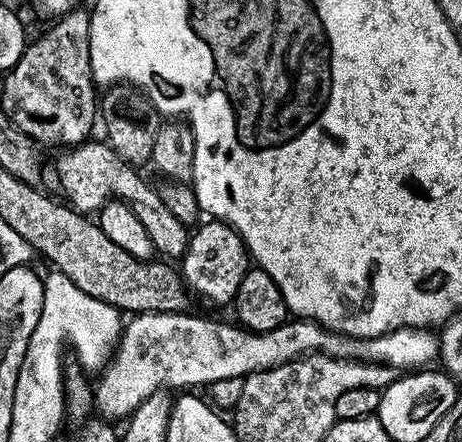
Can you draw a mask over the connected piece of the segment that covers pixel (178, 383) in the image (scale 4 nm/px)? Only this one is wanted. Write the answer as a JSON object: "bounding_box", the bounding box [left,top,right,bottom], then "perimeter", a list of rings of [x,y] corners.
{"bounding_box":[94,312,439,418],"perimeter":[[[193,312],[181,313],[139,313],[131,316],[121,330],[121,338],[117,343],[112,360],[101,370],[102,378],[96,381],[94,403],[97,412],[103,418],[129,418],[134,409],[146,397],[158,389],[169,387],[174,391],[182,391],[185,385],[212,386],[218,380],[233,377],[247,378],[262,369],[271,369],[294,361],[297,357],[307,355],[325,355],[328,357],[345,357],[356,361],[375,361],[388,365],[398,371],[414,371],[419,367],[429,366],[430,360],[438,357],[439,334],[430,329],[394,329],[379,337],[346,337],[342,333],[333,333],[315,321],[290,319],[286,324],[276,327],[267,333],[251,333],[237,324],[229,325],[226,321],[209,321],[206,317],[193,317]]]}

